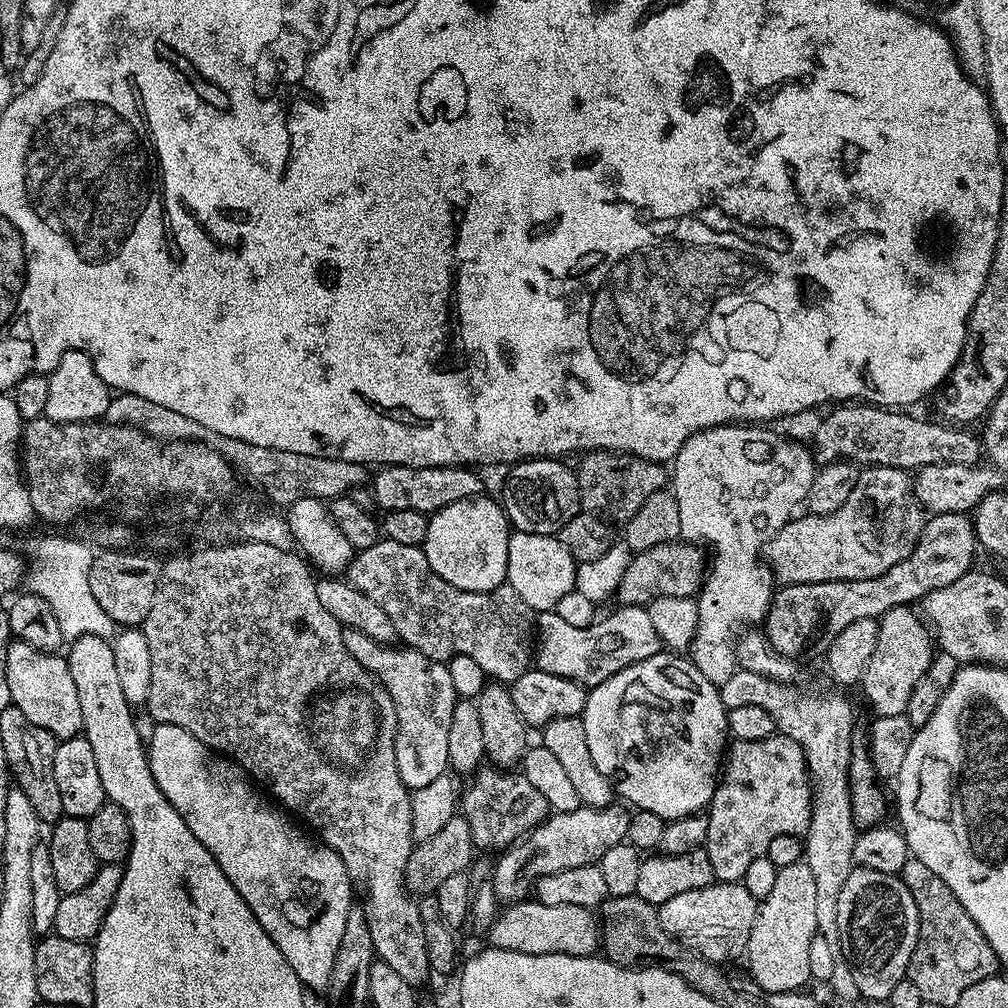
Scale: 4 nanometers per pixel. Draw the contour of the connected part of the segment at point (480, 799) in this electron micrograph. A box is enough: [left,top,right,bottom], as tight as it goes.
[462,766,548,850]

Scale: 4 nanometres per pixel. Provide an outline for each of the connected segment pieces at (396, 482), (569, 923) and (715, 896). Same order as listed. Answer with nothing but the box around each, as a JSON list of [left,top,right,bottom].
[[371,464,485,514],[487,900,602,956],[659,882,758,965]]

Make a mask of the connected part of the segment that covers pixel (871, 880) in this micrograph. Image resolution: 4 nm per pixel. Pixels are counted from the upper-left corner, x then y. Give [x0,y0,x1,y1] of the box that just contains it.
[838,866,919,1002]

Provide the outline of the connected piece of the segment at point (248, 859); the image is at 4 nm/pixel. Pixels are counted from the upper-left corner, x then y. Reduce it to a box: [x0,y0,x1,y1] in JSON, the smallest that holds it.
[146,724,354,989]

